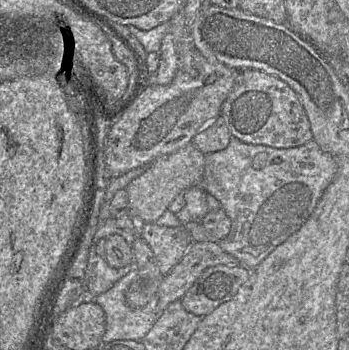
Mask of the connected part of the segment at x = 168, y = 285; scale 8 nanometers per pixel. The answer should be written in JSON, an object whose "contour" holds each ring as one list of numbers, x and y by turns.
{"contour":[[217,241,192,242,181,260,162,277,158,289,158,308,164,310,170,303,181,300,201,273,216,265,239,265]]}

